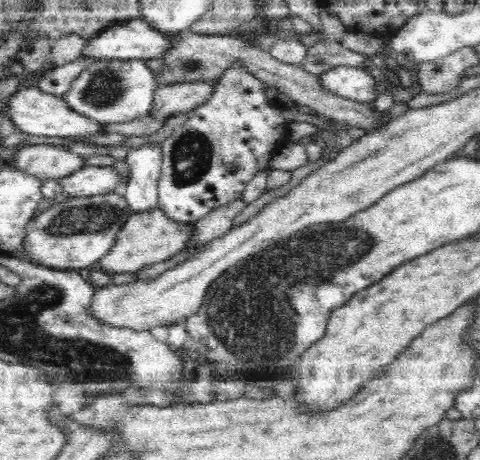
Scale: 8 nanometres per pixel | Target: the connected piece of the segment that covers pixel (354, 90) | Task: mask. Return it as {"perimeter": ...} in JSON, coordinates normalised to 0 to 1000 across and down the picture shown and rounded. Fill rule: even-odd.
{"perimeter":[[[696,146],[663,167],[671,189],[725,217],[779,224],[792,204],[779,167],[750,146]]]}

